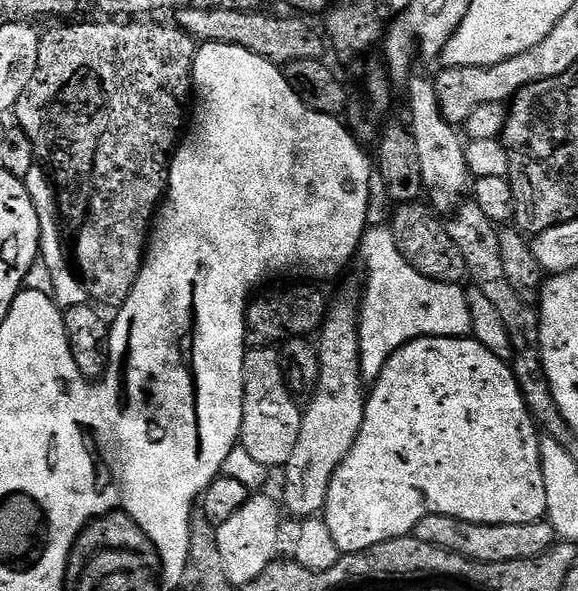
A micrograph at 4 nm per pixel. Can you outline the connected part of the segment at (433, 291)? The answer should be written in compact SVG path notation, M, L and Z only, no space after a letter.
M369 225L364 231L364 241L360 244L358 254L361 259L364 257L364 266L368 269L368 287L367 284L363 287L360 306L360 373L365 379L374 380L393 352L416 338L467 338L471 335L467 293L459 285L435 282L419 274L404 259L402 252L398 252L387 225Z

